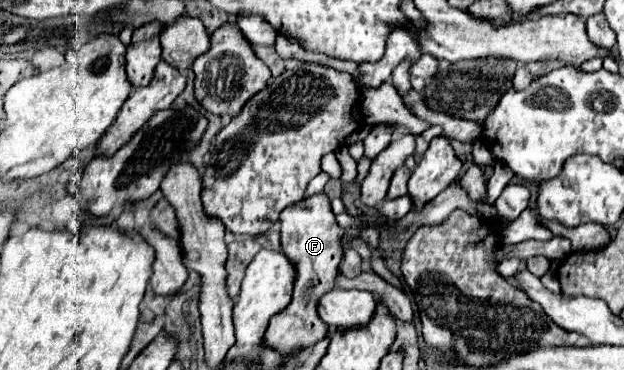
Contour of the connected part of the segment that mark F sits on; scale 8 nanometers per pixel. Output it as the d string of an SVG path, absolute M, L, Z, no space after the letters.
M316 194L308 200L298 202L296 206L286 208L280 214L280 228L282 228L282 252L294 262L296 268L296 282L292 302L270 320L266 330L264 342L282 354L296 354L298 350L310 348L320 342L328 326L318 318L318 300L322 294L334 288L334 280L338 276L338 264L342 260L342 228L338 226L332 210L330 200L326 194Z

